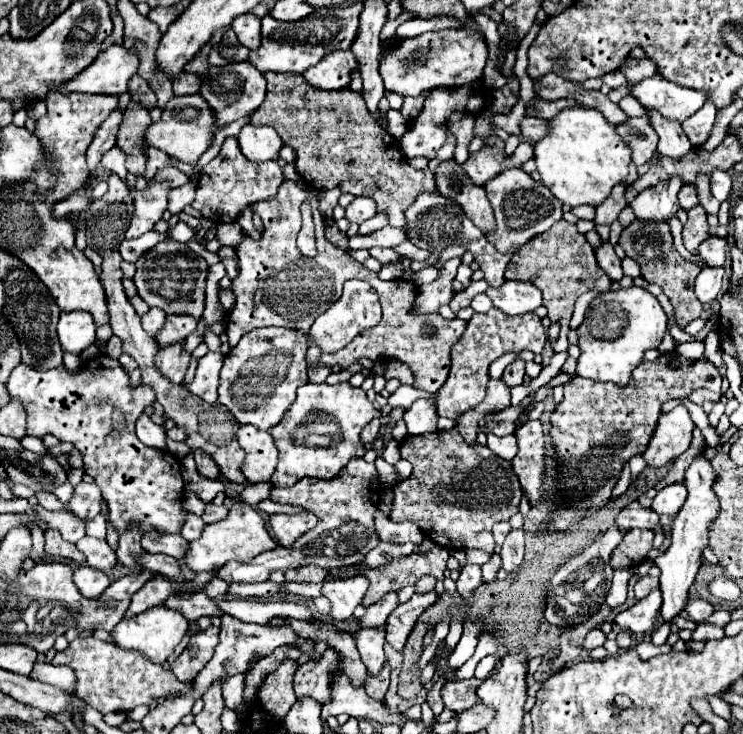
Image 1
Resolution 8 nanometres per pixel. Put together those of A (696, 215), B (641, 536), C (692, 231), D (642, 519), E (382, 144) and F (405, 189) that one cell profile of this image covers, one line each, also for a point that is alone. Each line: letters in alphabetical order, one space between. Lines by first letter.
A C
B
D
E F

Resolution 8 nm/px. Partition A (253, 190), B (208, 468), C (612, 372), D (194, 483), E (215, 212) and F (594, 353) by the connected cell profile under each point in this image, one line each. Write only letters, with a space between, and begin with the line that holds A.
A E
B
C F
D

